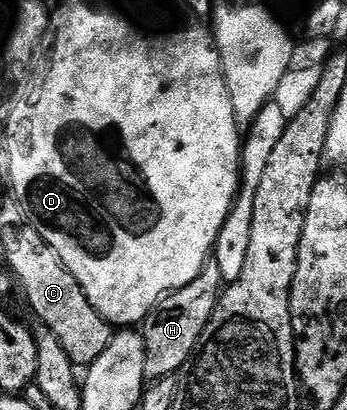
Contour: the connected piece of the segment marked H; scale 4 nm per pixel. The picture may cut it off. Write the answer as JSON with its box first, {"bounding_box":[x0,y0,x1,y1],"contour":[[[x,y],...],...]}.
{"bounding_box":[143,258,223,381],"contour":[[[214,258],[208,260],[202,272],[186,286],[169,294],[145,319],[143,372],[147,381],[173,377],[188,362],[210,316],[216,307],[223,285],[218,264]]]}

